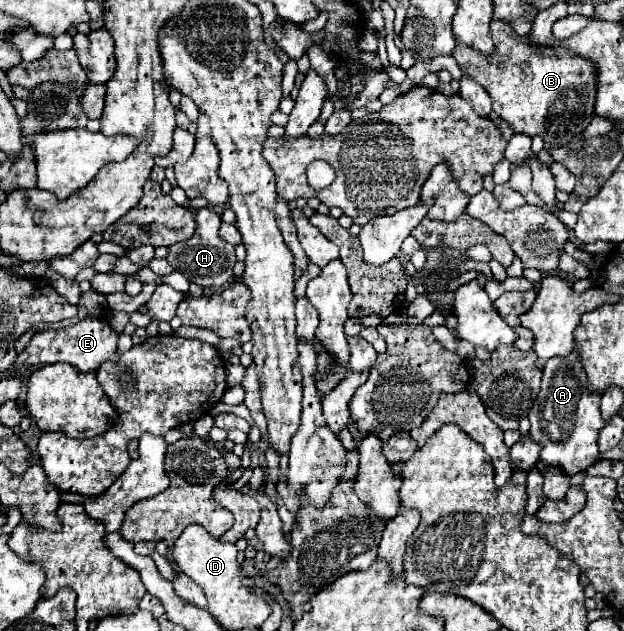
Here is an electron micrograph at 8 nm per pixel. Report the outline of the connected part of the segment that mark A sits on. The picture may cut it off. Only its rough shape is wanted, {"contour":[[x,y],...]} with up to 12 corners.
{"contour":[[572,351],[546,363],[528,415],[540,459],[598,459],[600,393]]}

